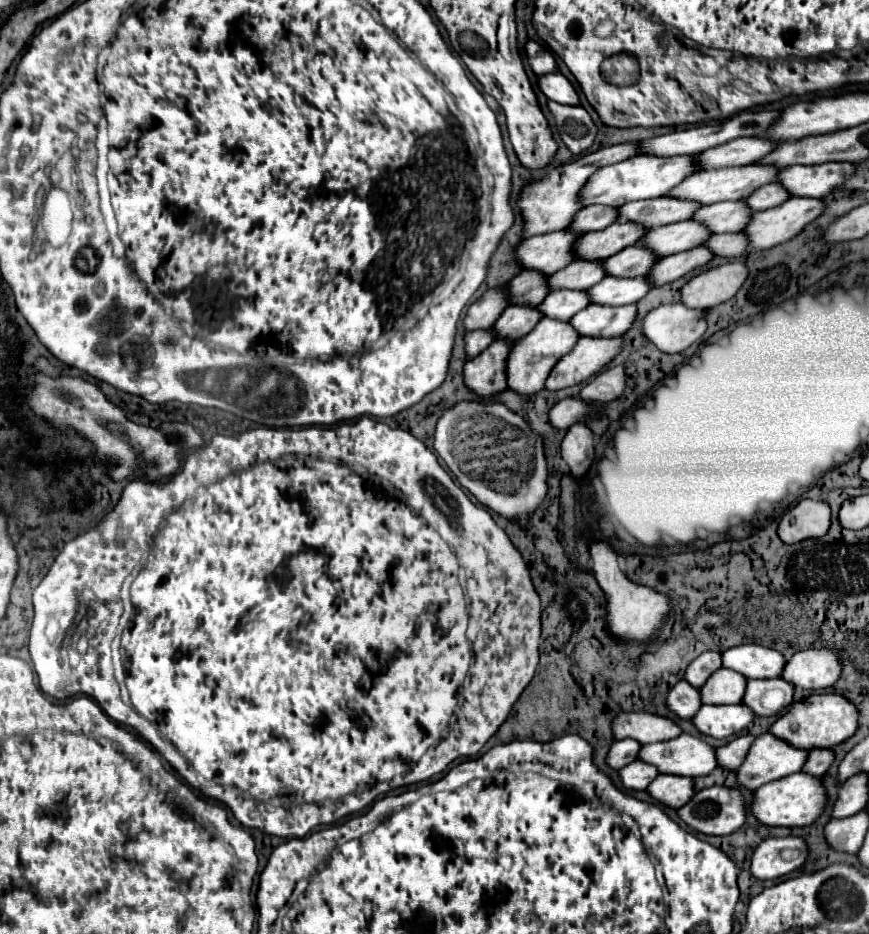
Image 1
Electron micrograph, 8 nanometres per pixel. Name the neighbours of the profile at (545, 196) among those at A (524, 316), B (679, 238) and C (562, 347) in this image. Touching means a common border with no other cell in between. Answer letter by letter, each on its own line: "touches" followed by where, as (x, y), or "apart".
A: apart
B: apart
C: apart

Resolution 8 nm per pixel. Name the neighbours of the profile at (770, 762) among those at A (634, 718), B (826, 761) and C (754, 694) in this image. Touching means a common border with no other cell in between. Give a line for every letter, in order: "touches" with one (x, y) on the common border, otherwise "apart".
A: apart
B: touches (806, 760)
C: apart

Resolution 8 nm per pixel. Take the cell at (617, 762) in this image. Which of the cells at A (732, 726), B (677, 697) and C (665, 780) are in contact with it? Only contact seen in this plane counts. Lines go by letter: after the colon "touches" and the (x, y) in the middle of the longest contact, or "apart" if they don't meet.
A: apart
B: apart
C: apart

